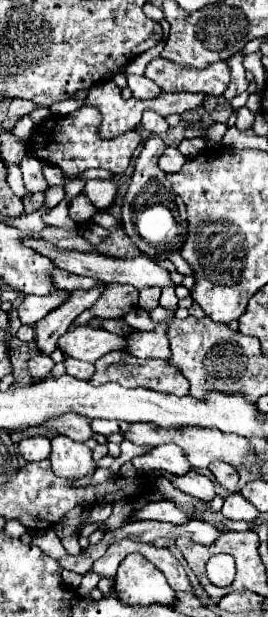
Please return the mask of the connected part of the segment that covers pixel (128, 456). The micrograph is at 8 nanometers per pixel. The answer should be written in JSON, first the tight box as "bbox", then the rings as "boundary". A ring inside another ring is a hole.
{"bbox":[110,439,153,477],"boundary":[[[124,439],[122,441],[122,443],[120,444],[120,448],[121,448],[121,453],[119,457],[114,459],[114,462],[110,466],[110,470],[115,477],[118,476],[117,474],[119,474],[120,467],[124,463],[131,461],[133,458],[143,455],[153,449],[153,447],[150,447],[150,449],[147,449],[146,451],[145,446],[137,446],[131,443],[130,441],[128,441],[127,439]]]}

